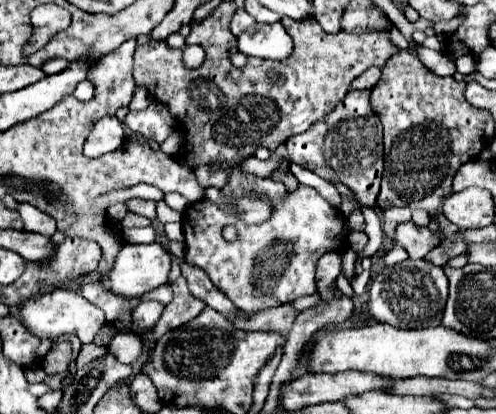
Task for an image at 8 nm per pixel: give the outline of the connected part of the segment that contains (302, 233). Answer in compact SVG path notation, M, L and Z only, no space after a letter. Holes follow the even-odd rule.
M235 171L229 177L223 191L227 195L237 193L237 197L241 193L249 193L249 191L271 195L273 197L273 215L271 215L269 221L265 221L261 225L245 225L237 215L223 213L221 209L217 209L215 205L211 205L205 199L191 203L183 213L183 233L185 233L185 241L187 241L187 253L185 253L187 263L201 267L209 275L213 285L219 291L223 291L233 301L233 305L237 309L241 309L245 313L255 313L255 311L261 311L261 309L279 307L279 305L289 303L297 297L313 295L317 291L317 287L315 287L315 263L317 263L317 259L325 251L347 249L349 229L347 229L347 221L341 215L341 211L335 209L333 205L329 205L315 189L311 189L307 185L299 185L299 189L287 191L283 183L273 183L269 177L261 179L261 177L255 177L255 175L241 173L241 171ZM227 225L237 229L235 241L223 239L223 229Z

